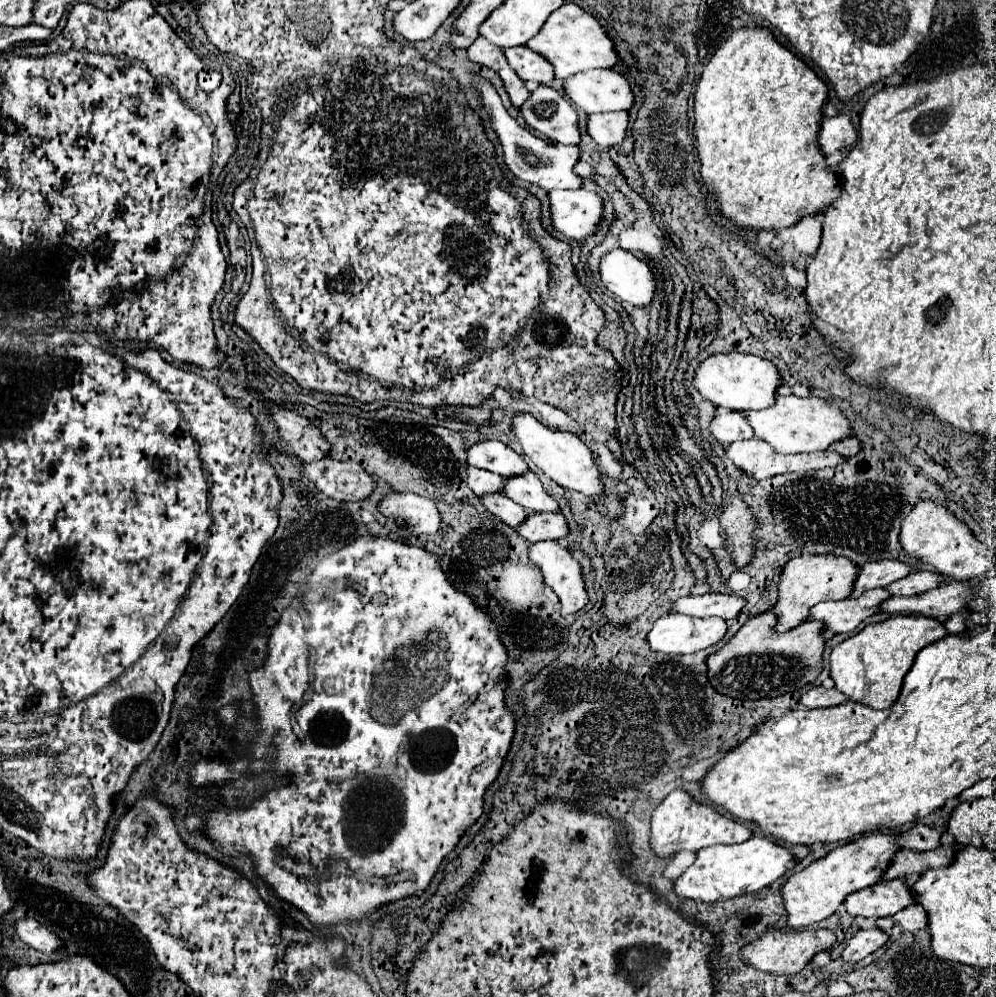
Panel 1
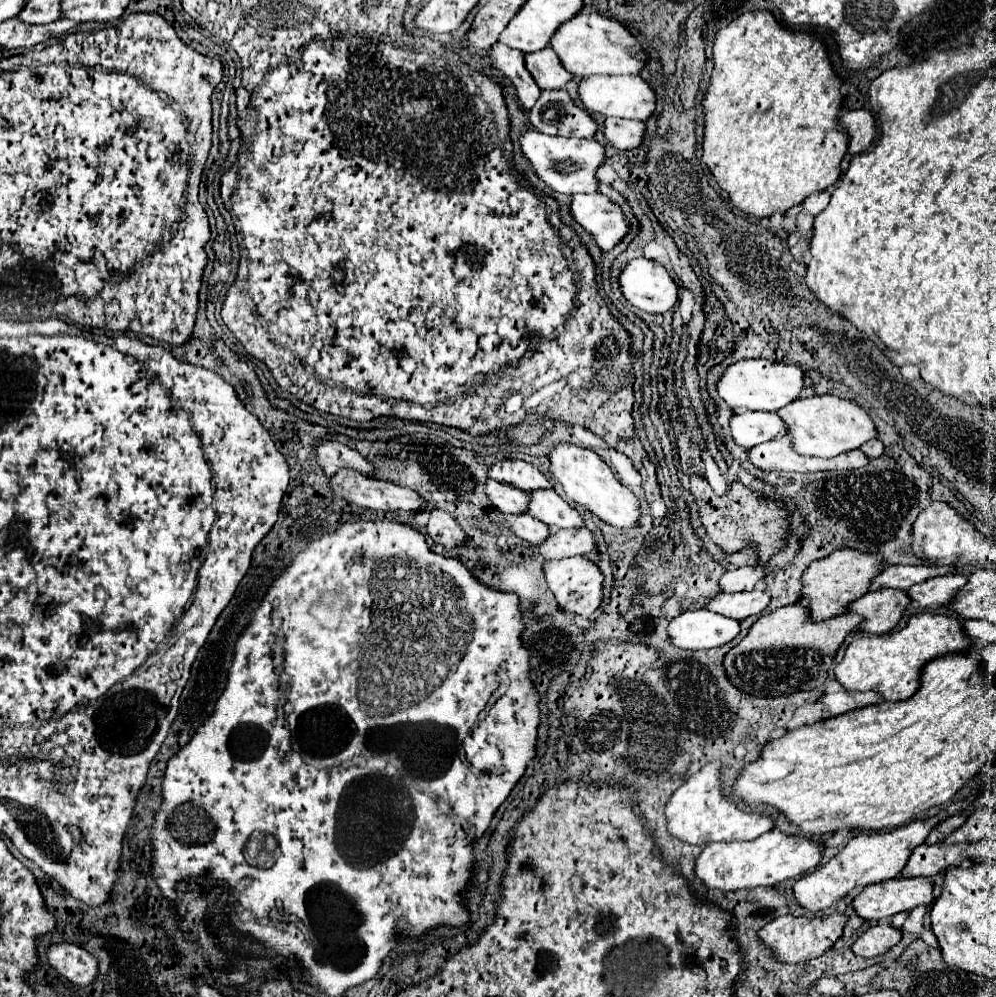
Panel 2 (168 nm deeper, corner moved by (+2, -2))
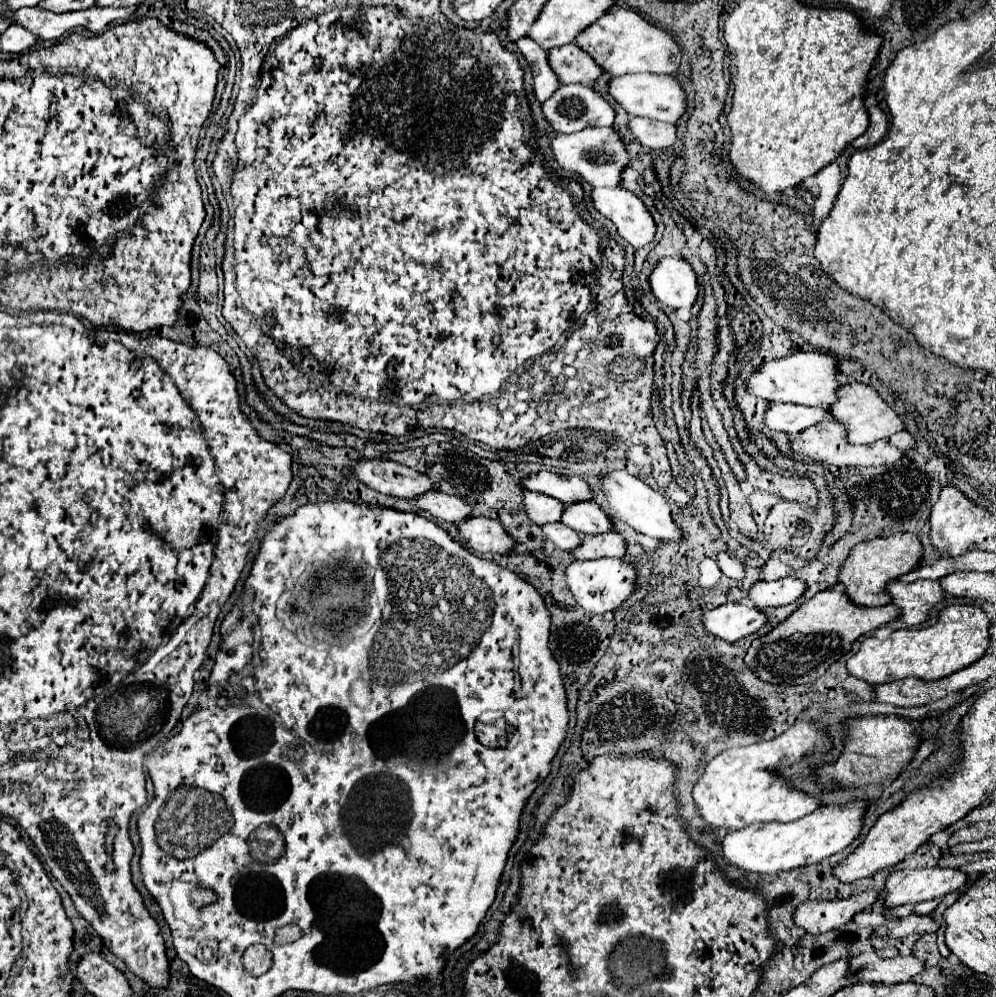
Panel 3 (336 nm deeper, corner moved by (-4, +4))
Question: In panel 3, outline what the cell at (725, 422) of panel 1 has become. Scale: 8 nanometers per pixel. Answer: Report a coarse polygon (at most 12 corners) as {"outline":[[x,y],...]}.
{"outline":[[771,405],[765,425],[797,435],[829,417],[823,407]]}

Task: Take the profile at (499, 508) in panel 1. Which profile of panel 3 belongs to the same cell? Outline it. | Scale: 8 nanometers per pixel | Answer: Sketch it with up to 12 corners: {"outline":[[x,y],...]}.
{"outline":[[563,523],[541,525],[541,531],[559,549],[579,545],[577,531]]}

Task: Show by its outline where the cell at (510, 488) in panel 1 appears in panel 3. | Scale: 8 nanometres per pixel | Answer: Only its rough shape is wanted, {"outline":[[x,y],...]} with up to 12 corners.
{"outline":[[595,501],[565,503],[561,523],[585,533],[611,531]]}

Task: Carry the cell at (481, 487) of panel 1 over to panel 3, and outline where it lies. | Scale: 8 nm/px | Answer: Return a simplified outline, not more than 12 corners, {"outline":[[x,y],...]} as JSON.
{"outline":[[523,491],[527,517],[537,523],[561,519],[565,503],[537,491]]}

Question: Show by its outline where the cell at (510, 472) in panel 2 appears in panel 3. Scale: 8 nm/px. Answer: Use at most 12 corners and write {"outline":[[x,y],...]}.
{"outline":[[551,471],[529,473],[523,487],[563,503],[589,501],[589,485],[579,477]]}

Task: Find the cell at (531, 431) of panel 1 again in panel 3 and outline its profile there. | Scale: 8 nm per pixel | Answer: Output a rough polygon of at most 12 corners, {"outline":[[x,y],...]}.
{"outline":[[625,471],[599,487],[613,517],[653,539],[681,541],[665,497]]}

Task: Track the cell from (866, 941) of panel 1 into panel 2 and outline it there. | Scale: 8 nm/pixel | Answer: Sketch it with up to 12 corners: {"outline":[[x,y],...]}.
{"outline":[[885,921],[861,933],[851,949],[859,957],[887,953],[903,937]]}

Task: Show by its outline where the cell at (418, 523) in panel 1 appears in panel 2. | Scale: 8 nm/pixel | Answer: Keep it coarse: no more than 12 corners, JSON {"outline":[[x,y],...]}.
{"outline":[[449,511],[431,513],[427,533],[443,547],[463,547],[467,535]]}

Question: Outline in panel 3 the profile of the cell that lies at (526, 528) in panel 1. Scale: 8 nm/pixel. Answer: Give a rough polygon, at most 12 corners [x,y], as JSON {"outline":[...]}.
{"outline":[[619,533],[585,535],[575,559],[623,557]]}

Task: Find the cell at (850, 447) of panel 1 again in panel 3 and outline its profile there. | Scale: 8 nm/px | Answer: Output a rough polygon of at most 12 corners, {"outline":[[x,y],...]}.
{"outline":[[907,431],[887,439],[893,447],[905,451],[913,447],[913,437]]}

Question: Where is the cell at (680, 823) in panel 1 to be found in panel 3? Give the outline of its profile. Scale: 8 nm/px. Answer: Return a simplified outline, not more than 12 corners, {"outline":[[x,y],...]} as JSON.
{"outline":[[819,725],[725,749],[693,787],[705,823],[745,829],[819,807],[771,769],[823,751]]}

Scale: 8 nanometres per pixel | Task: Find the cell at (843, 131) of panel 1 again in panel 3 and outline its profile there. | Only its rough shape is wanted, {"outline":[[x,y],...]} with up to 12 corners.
{"outline":[[869,107],[869,127],[853,141],[855,149],[873,147],[887,135],[887,117]]}

